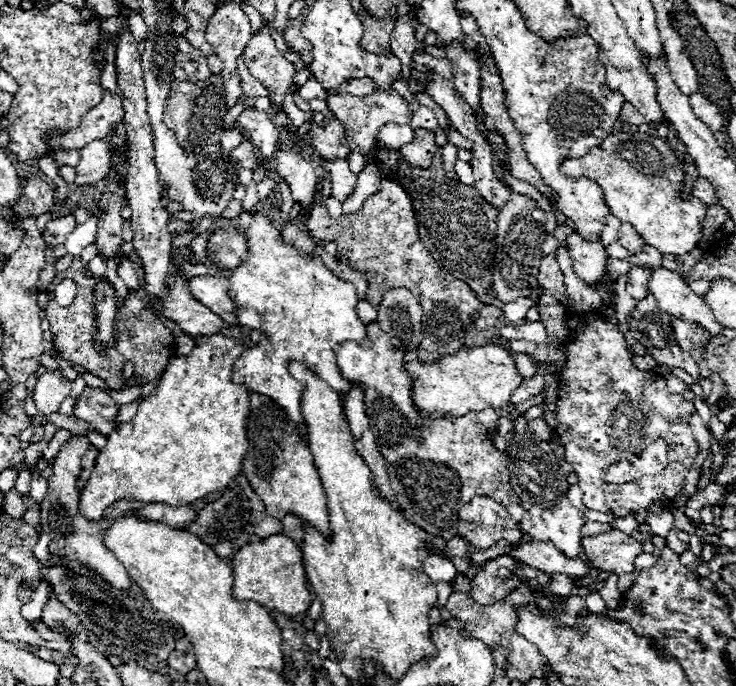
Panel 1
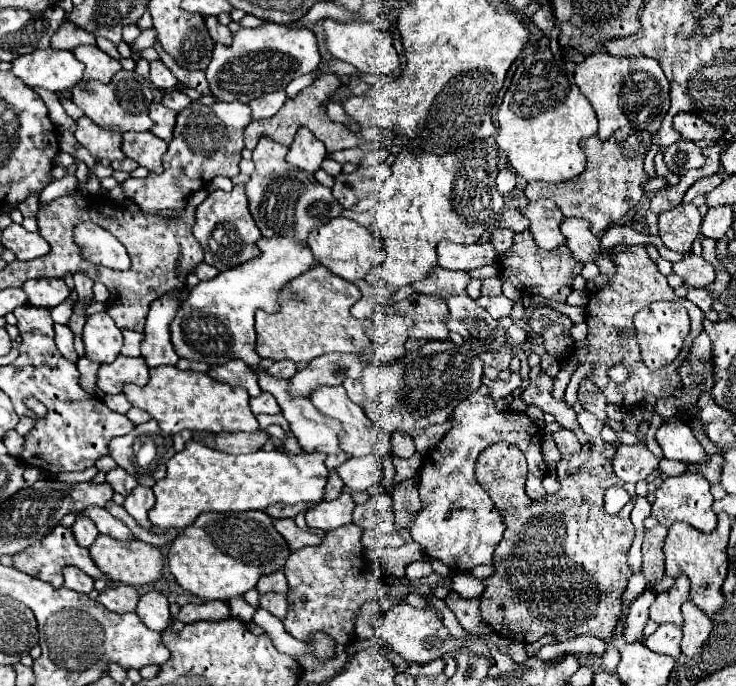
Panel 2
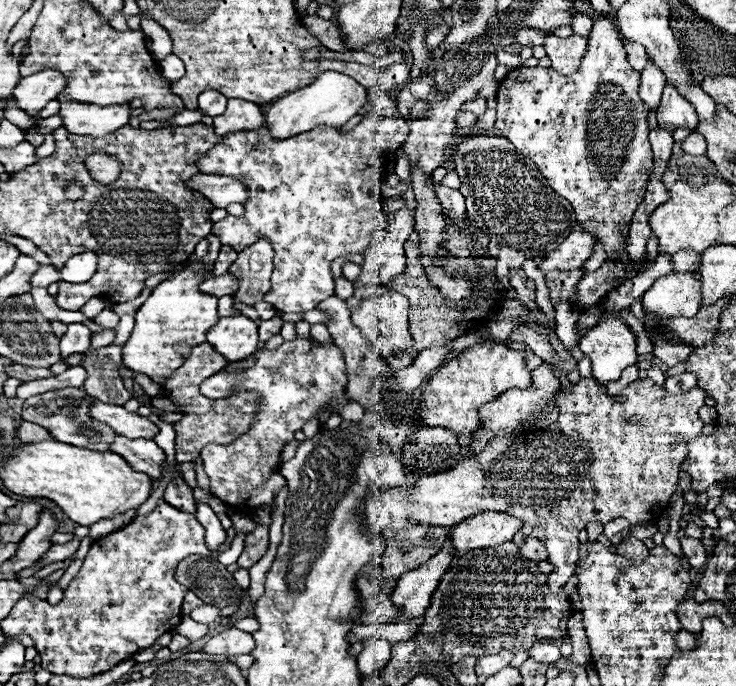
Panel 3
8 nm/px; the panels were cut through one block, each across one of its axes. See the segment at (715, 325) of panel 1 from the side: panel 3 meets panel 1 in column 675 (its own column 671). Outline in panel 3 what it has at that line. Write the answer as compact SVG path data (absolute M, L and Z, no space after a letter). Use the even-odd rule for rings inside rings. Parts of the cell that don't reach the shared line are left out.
M670 272L660 276L650 290L644 292L642 304L646 312L662 318L694 316L700 308L702 282L696 272Z

